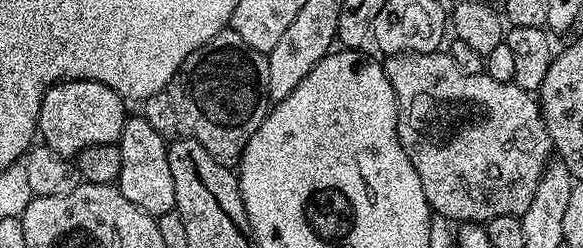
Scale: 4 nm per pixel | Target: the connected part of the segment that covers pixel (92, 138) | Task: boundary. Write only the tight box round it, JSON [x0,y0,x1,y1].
[37,80,128,150]

